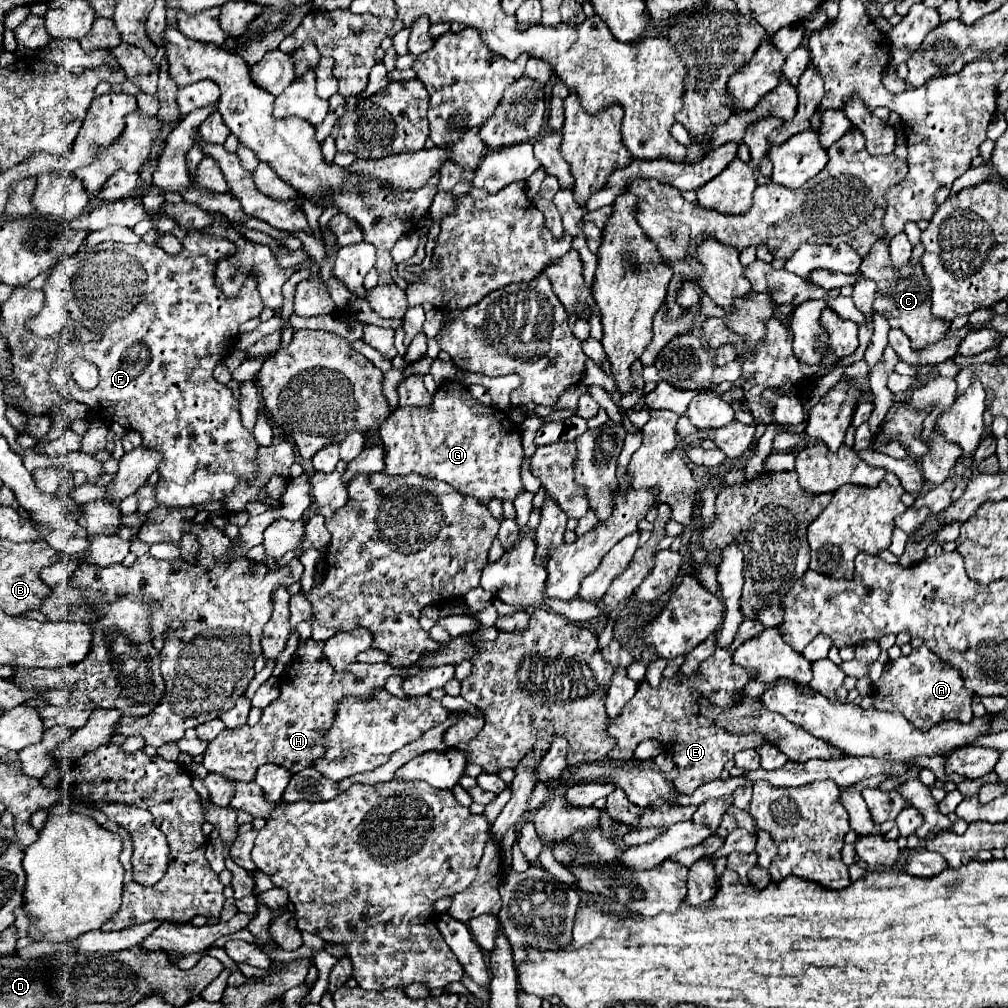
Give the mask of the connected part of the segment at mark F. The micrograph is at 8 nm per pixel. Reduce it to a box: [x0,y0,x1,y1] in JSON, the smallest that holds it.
[27,233,263,507]

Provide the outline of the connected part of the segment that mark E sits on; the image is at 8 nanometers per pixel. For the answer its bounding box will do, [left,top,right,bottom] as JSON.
[607,541,767,795]

